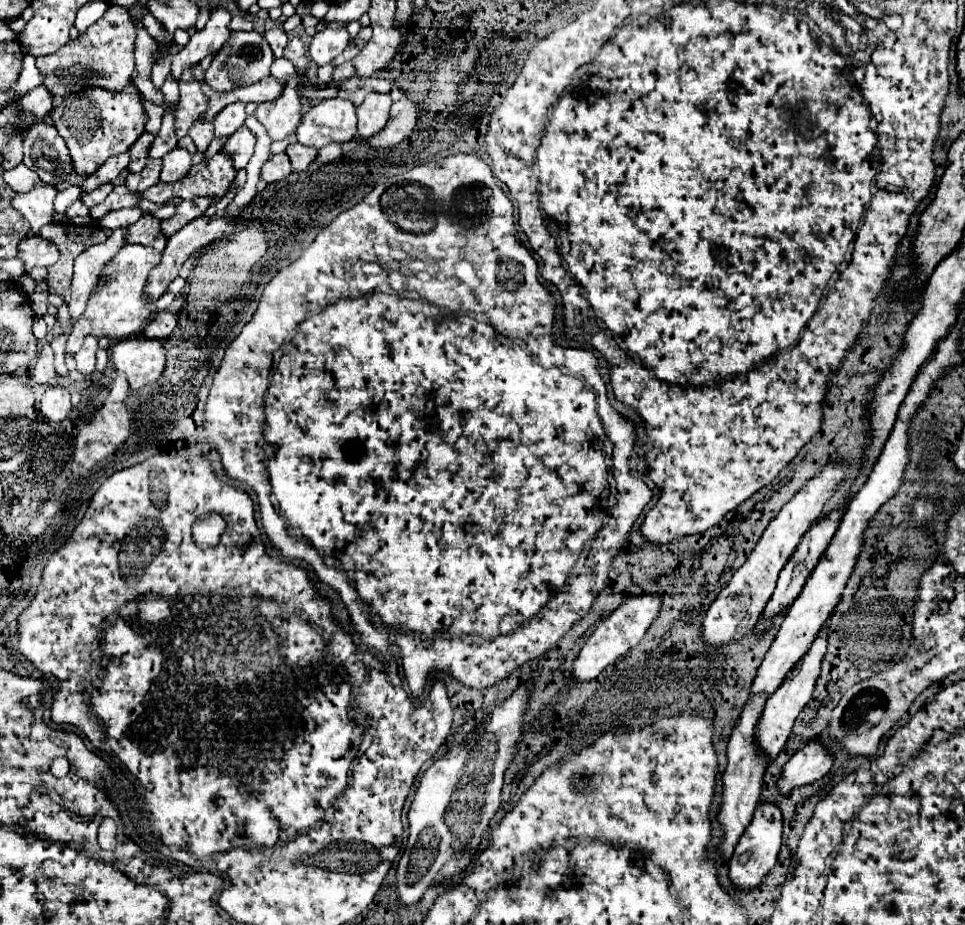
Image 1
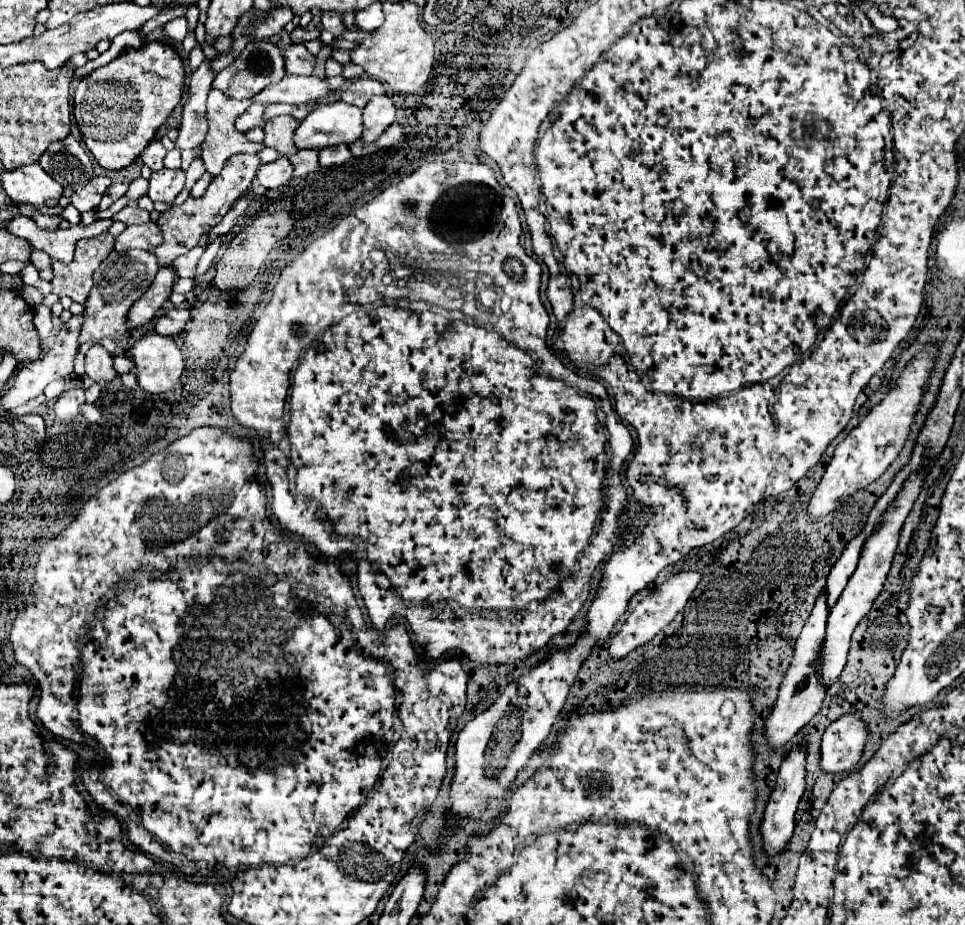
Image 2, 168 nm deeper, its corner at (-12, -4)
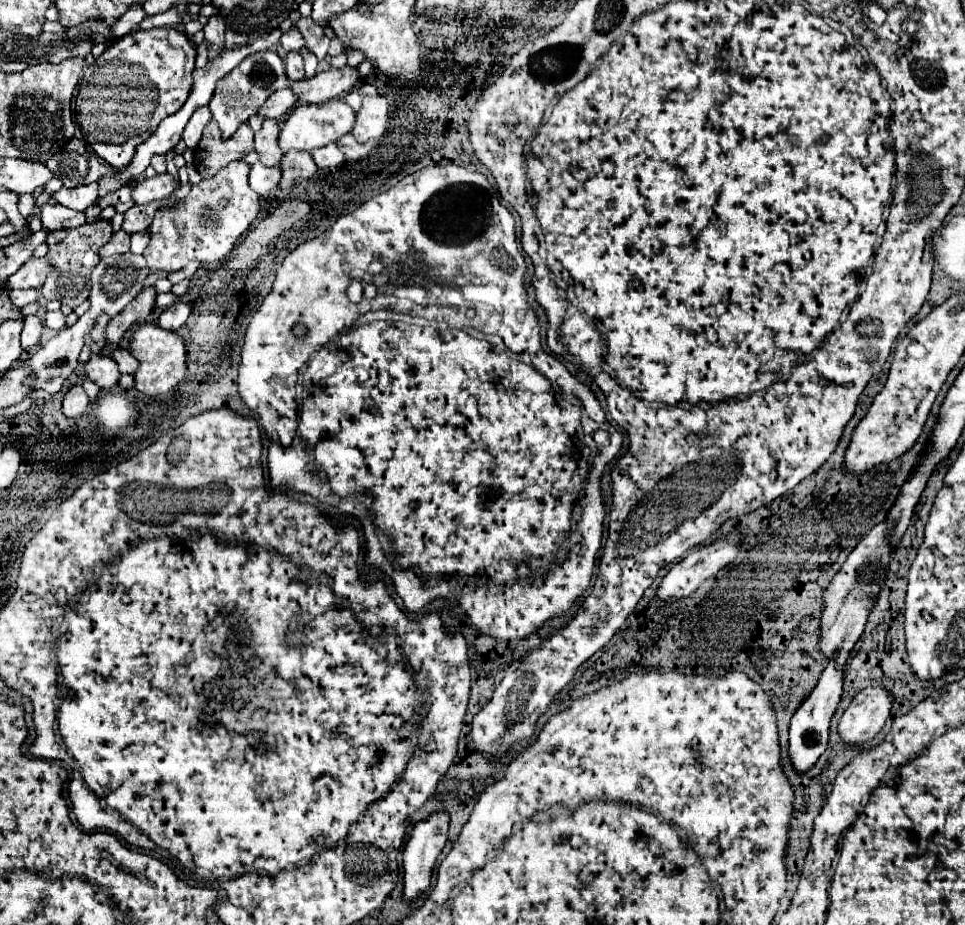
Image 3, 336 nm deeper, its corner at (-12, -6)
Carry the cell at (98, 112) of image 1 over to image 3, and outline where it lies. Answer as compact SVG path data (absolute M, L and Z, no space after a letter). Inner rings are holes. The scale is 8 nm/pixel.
M171 27L165 29L149 29L123 35L115 39L109 49L95 59L93 65L87 67L85 75L79 83L79 93L75 97L75 119L79 127L85 127L85 139L93 147L93 151L105 159L113 169L121 169L129 165L135 147L143 143L161 123L161 119L173 115L185 103L189 89L193 85L191 73L195 69L195 45L193 41Z

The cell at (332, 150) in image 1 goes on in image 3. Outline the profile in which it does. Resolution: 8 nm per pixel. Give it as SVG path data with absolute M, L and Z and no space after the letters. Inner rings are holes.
M325 145L321 149L315 149L311 155L313 155L317 167L337 167L345 161L345 157L337 145Z

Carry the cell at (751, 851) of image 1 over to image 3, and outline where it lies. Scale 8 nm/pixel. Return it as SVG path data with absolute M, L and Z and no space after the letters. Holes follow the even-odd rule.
M829 661L827 667L823 669L813 693L809 693L809 697L803 701L803 705L797 709L797 713L791 719L789 757L793 763L793 771L797 775L805 775L805 771L809 771L815 765L815 761L819 759L819 755L827 749L829 723L831 723L831 717L833 717L837 703L841 699L841 693L843 693L843 673L845 673L845 669L835 669L835 665Z

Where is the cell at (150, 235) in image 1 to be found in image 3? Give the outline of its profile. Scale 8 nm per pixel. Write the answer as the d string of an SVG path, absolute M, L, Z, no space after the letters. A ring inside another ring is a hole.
M125 231L113 233L111 241L105 243L103 249L99 249L99 255L101 255L101 257L111 257L111 255L115 255L115 253L127 253L127 251L129 251L129 239L131 239L131 235L125 233Z

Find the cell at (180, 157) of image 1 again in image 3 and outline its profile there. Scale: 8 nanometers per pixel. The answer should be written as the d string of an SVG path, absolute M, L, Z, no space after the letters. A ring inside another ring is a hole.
M161 173L151 179L141 179L131 193L135 203L151 203L157 199L167 199L177 187L179 181L175 181L169 173Z

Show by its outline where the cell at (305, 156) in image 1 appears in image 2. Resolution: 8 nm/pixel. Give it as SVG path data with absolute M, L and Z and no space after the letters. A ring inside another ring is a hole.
M301 149L295 155L289 157L291 165L293 165L293 175L295 177L305 177L309 173L313 173L319 167L319 159L317 159L317 151L313 149Z

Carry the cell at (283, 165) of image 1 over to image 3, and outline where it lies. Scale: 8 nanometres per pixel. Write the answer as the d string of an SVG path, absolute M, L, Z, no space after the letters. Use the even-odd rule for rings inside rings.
M259 161L255 165L251 165L249 185L259 195L267 195L269 191L277 189L279 181L281 181L281 167L267 167L267 165L261 165Z

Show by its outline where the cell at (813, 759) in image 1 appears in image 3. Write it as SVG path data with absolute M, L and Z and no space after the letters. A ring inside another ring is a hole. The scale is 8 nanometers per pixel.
M867 687L859 691L839 721L839 739L853 745L871 741L885 725L891 701L893 697L881 687Z

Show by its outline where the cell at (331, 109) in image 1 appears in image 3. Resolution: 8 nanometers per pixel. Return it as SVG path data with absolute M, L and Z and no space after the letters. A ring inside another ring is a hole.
M333 99L323 105L299 105L291 111L287 121L281 127L279 133L279 147L281 151L297 149L297 151L313 151L319 149L327 143L333 143L341 139L343 135L351 133L355 125L355 111L343 101L343 99Z

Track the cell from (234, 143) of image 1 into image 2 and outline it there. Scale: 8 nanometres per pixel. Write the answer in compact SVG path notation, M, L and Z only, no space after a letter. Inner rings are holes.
M233 155L231 159L227 159L223 171L211 179L211 185L207 187L207 191L201 197L189 195L185 203L171 207L167 213L161 213L157 219L157 225L163 233L163 243L159 247L149 249L157 257L157 263L161 267L165 267L175 257L197 247L201 241L201 235L207 233L209 229L213 229L217 223L221 223L221 219L235 205L235 201L239 201L241 197L245 197L249 193L251 181L257 175L257 169L259 169L259 157L257 155Z

